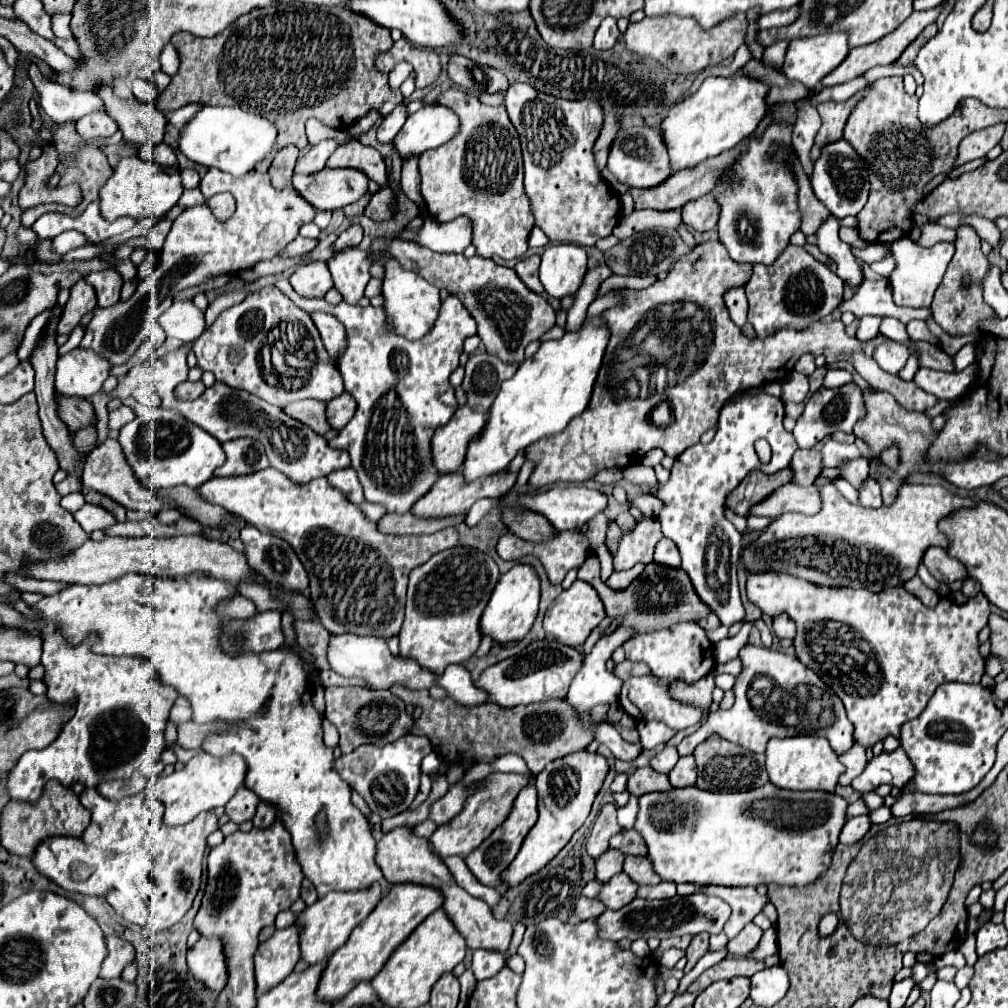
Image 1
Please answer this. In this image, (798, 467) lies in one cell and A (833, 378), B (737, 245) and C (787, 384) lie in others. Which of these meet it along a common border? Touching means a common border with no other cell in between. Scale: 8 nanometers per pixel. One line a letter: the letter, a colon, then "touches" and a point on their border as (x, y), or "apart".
A: apart
B: apart
C: apart

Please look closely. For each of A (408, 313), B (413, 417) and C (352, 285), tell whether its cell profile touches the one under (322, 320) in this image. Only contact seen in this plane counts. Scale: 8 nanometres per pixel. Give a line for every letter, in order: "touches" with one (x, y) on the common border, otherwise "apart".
A: apart
B: touches (341, 324)
C: apart

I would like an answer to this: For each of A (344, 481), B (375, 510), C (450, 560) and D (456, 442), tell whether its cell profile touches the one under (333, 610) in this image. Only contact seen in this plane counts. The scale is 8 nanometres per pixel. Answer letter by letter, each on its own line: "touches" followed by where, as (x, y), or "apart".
A: touches (341, 492)
B: touches (365, 515)
C: touches (408, 578)
D: apart

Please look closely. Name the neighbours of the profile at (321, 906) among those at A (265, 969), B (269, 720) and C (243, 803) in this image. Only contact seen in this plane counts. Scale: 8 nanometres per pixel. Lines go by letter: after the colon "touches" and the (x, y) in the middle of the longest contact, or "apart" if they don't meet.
A: touches (298, 940)
B: touches (355, 890)
C: apart

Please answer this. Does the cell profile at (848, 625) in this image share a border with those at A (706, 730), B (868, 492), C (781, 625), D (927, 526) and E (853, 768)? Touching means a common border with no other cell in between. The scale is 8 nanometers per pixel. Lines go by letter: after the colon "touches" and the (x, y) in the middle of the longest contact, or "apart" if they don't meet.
A: touches (832, 691)
B: apart
C: touches (790, 619)
D: touches (825, 585)
E: touches (861, 744)

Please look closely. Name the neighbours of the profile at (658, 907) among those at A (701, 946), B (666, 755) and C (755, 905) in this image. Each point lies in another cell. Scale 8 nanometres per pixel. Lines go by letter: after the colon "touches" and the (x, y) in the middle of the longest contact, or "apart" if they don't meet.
A: touches (701, 932)
B: apart
C: touches (724, 901)

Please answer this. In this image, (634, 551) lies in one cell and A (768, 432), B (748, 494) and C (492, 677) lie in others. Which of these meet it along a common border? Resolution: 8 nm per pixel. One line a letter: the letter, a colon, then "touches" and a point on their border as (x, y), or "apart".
A: touches (659, 525)
B: apart
C: apart

